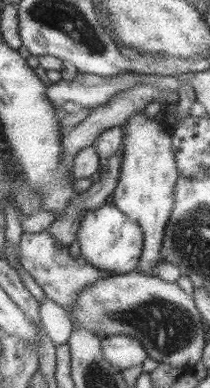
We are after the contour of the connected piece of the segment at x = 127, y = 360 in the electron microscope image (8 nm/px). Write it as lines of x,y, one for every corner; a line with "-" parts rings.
111,335
100,338
101,353
117,370
123,371
127,367
139,367
148,358
145,347
127,335

